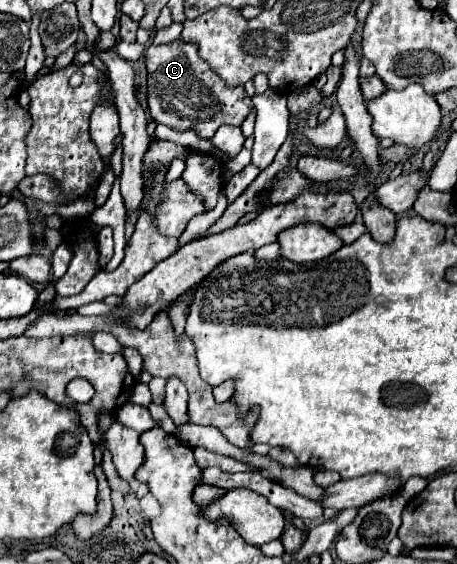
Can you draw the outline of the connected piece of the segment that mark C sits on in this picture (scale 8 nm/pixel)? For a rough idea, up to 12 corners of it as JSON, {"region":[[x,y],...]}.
{"region":[[183,39],[145,51],[151,119],[211,139],[253,105]]}

